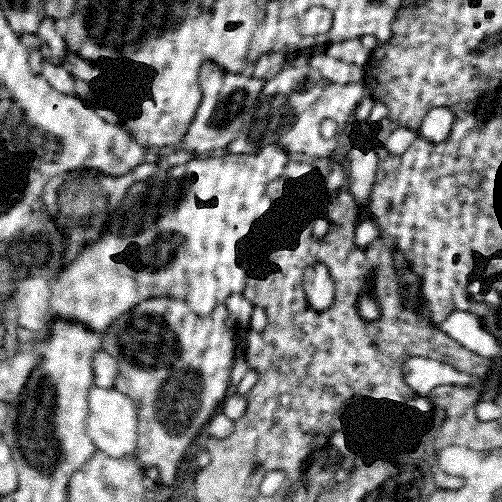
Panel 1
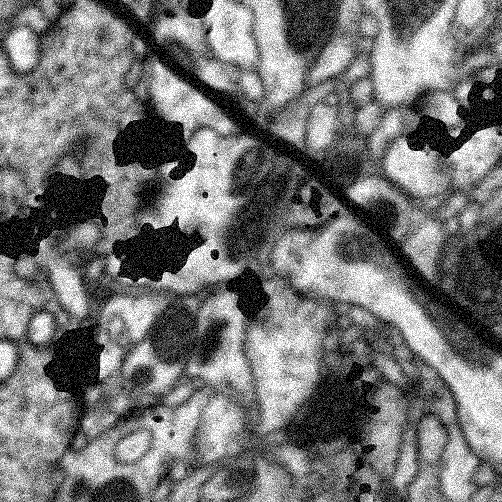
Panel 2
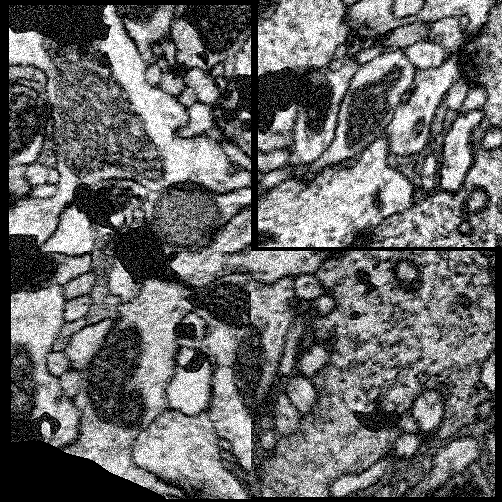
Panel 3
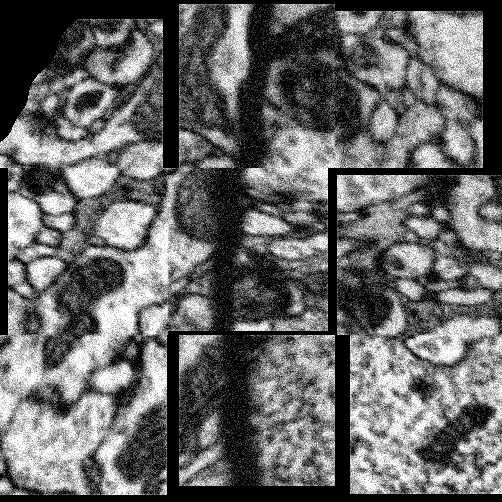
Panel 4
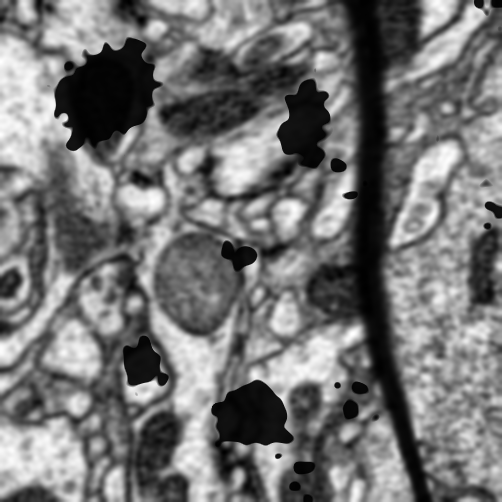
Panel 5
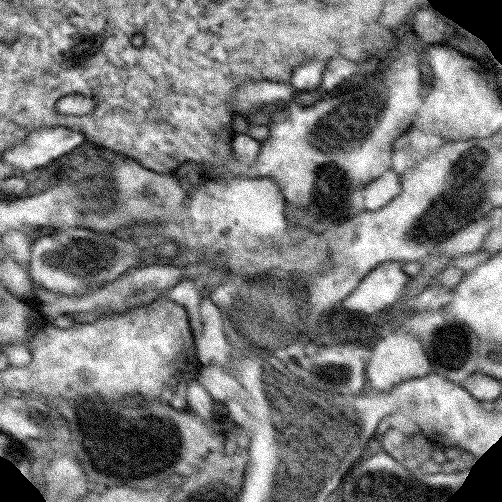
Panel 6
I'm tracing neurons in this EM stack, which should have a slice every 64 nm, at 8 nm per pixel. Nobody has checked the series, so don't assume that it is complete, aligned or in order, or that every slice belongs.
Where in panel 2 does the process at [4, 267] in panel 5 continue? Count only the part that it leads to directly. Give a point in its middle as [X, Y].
[469, 215]

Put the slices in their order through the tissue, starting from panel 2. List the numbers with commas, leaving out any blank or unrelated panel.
2, 1, 3, 6, 4, 5

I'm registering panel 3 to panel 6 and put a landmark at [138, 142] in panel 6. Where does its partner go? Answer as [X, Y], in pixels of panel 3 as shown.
[410, 226]

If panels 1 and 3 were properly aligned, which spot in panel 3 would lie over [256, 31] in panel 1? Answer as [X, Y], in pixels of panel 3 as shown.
[339, 15]

